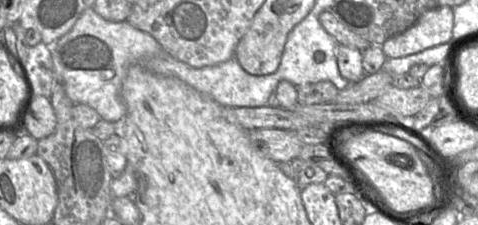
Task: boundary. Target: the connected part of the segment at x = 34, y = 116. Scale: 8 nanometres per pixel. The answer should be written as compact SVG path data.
M35 95L26 115L26 133L36 140L50 136L56 128L56 116L49 98Z

